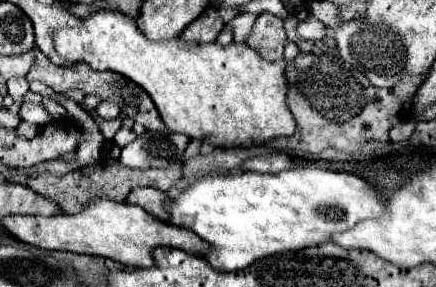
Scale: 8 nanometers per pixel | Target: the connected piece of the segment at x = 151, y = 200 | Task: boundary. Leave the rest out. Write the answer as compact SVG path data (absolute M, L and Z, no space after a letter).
M133 188L125 202L141 206L145 212L155 216L157 220L167 222L165 200L167 200L167 196L163 192L159 192L159 190L155 190L155 188Z

